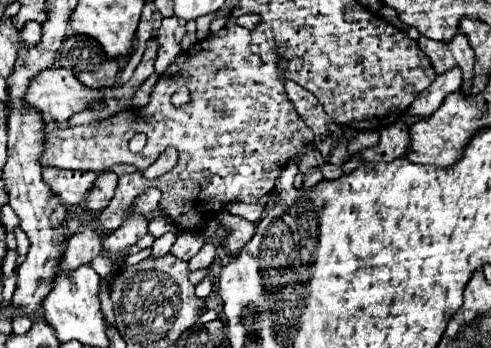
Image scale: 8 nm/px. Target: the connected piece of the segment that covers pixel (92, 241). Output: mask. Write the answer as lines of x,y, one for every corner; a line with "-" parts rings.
82,228
74,236
70,236
60,266
64,272
72,272
84,264
90,264
100,252
102,252
100,236
92,228

